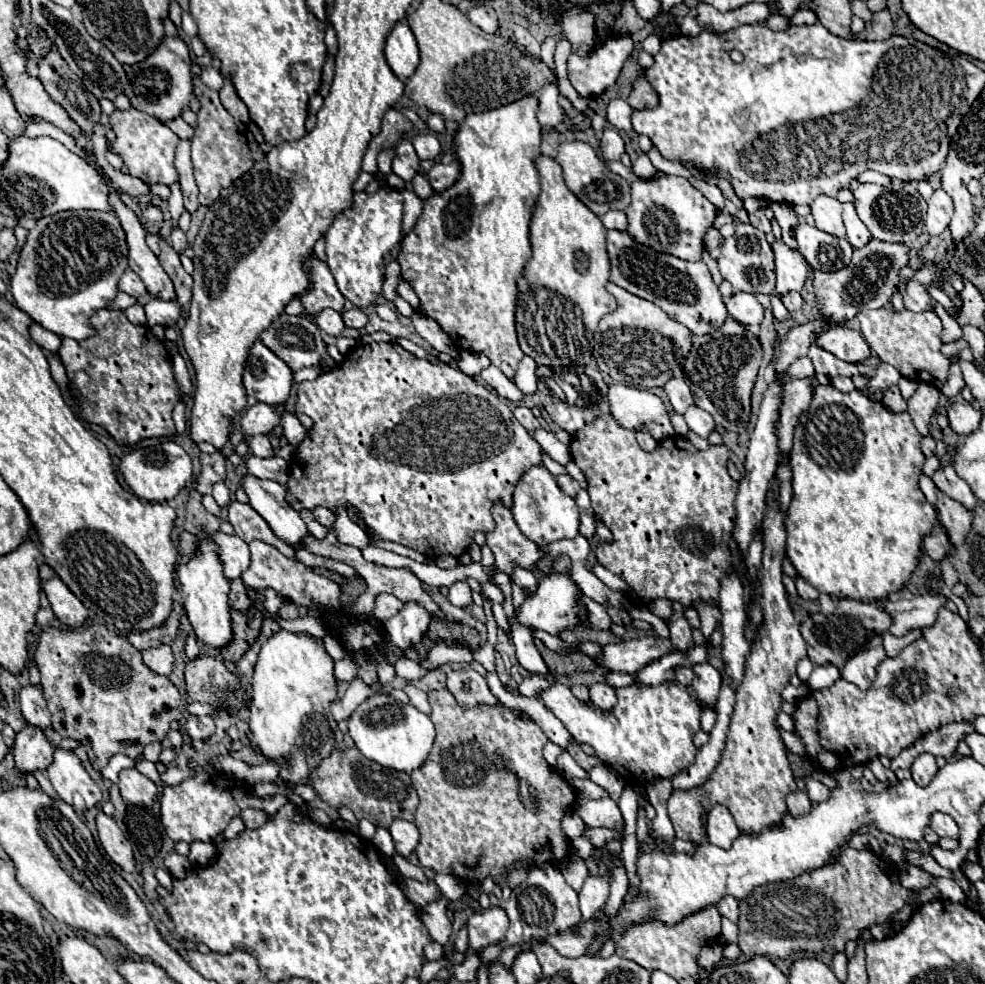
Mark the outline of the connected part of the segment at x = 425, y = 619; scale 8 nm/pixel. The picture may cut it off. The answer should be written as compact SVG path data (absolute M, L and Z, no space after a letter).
M404 602L402 610L384 623L387 637L400 650L418 644L430 622L428 610L418 602Z

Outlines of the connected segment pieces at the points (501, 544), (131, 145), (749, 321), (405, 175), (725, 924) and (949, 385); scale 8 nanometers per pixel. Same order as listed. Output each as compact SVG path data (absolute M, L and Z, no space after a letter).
M496 502L492 506L492 516L496 520L496 528L488 532L488 546L496 556L496 566L506 574L512 574L512 566L520 564L534 572L534 564L540 558L540 548L534 546L516 526L512 512L504 506L504 502Z
M116 108L110 114L110 126L114 132L114 142L110 144L110 148L124 160L130 176L140 178L148 186L154 186L154 184L170 186L172 182L178 180L178 172L174 168L174 148L180 138L164 122L136 108L130 108L124 112Z
M736 292L730 298L726 298L724 304L726 304L728 316L732 316L742 326L754 326L762 322L764 306L752 294Z
M406 138L400 140L394 150L396 150L396 156L394 156L394 160L392 160L392 172L394 172L396 176L400 176L402 180L410 182L410 180L414 178L414 174L422 172L418 154L416 154L412 142L406 140Z
M722 916L722 936L724 936L728 942L736 942L736 934L738 934L736 924L730 922L726 916Z
M952 358L952 370L950 370L950 372L952 372L952 374L950 374L948 382L942 386L942 392L944 392L946 396L956 396L956 394L960 394L960 390L966 386L964 380L962 380L962 372L960 372L960 368L958 368L958 360L956 360L956 358Z

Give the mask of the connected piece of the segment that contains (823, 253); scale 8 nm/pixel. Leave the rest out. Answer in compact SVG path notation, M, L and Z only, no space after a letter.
M798 224L794 228L794 238L798 250L814 270L834 272L850 264L854 248L846 238L826 234L810 224Z

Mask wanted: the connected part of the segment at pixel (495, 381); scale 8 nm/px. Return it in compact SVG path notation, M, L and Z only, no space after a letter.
M488 366L480 372L480 378L490 386L494 388L502 398L510 400L510 402L518 402L522 400L522 392L502 374L502 370L498 370L496 366Z

